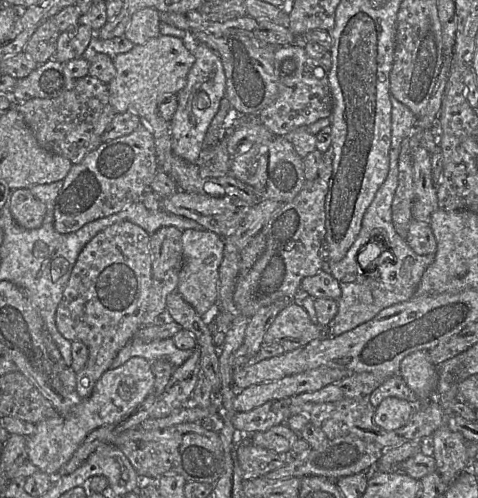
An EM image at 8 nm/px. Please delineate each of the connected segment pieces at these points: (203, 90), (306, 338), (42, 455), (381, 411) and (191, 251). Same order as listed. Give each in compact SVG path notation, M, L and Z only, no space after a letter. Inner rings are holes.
M160 21L160 34L181 39L195 56L186 86L177 93L178 107L169 122L171 147L175 156L189 163L195 163L203 149L203 141L207 130L217 114L220 102L226 96L226 76L220 57L206 44L193 38L192 34L183 29Z
M288 302L266 331L263 345L279 345L291 352L324 336L328 336L327 327L313 323L300 305Z
M133 357L117 368L108 369L95 384L90 397L82 399L68 413L36 424L35 433L26 437L28 461L39 471L57 476L92 430L122 420L152 393L154 383L151 364L142 357Z
M395 397L385 398L375 409L375 423L386 431L404 426L415 411L411 402Z
M207 230L182 231L183 266L179 273L177 291L201 317L214 312L218 297L218 271L223 258L224 240Z

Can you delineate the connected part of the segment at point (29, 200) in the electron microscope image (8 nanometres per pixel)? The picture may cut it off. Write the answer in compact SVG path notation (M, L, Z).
M29 188L12 190L10 211L15 222L25 229L39 228L44 220L46 206L38 200Z

